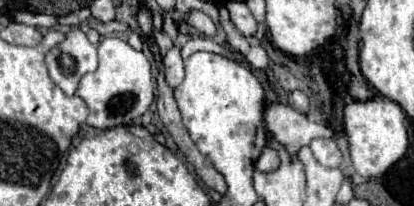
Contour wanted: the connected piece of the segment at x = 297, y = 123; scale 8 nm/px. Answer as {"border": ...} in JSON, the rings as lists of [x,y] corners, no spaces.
{"border":[[[273,102],[265,108],[263,122],[277,138],[277,142],[281,142],[291,154],[295,154],[301,146],[309,146],[313,138],[333,136],[333,130],[329,126],[311,122],[307,120],[307,116],[281,102]]]}

